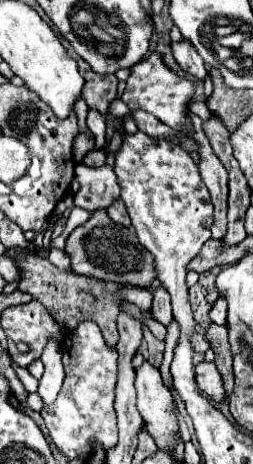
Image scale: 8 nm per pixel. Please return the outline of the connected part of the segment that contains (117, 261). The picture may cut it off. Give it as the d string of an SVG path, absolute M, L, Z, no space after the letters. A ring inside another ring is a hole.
M97 209L91 219L79 225L65 241L65 251L71 259L71 267L77 273L91 275L103 281L115 283L131 283L135 287L149 287L151 281L157 277L153 269L153 255L137 241L131 229L113 223L107 217L105 209Z

